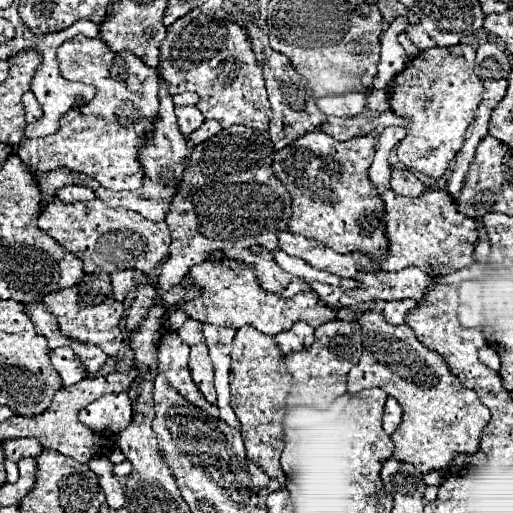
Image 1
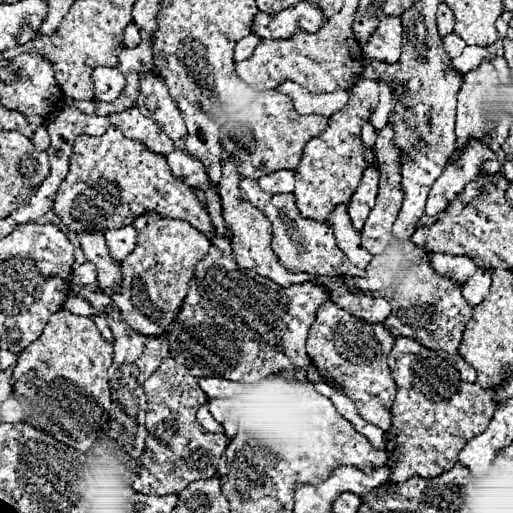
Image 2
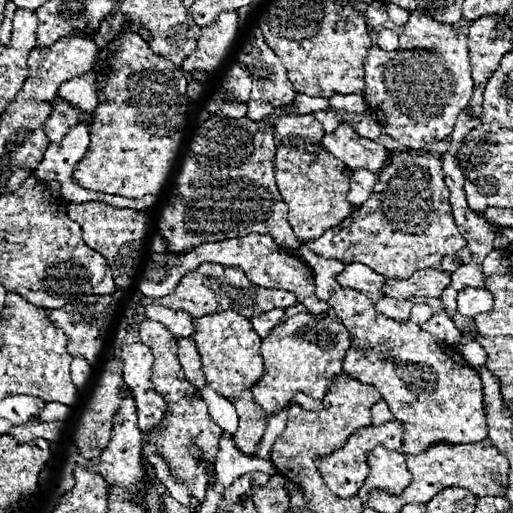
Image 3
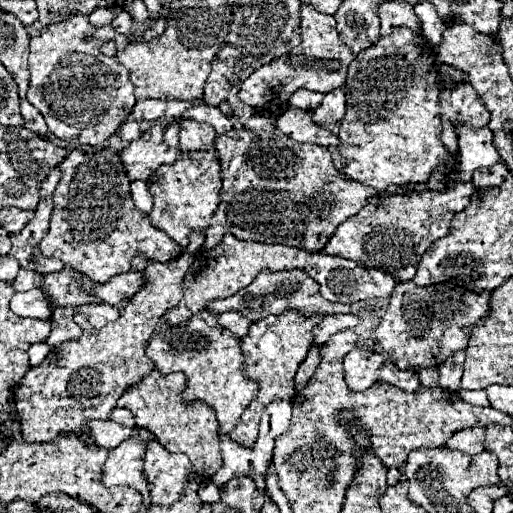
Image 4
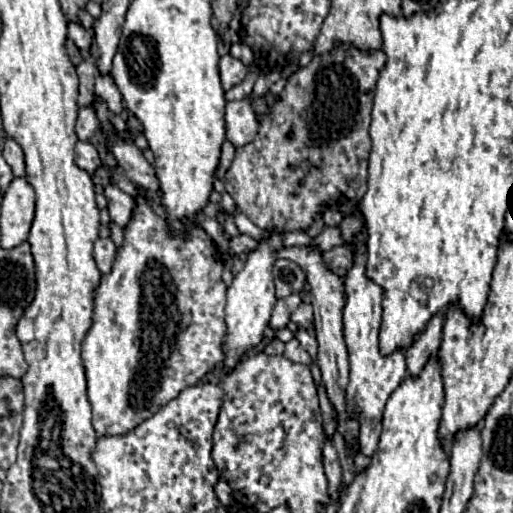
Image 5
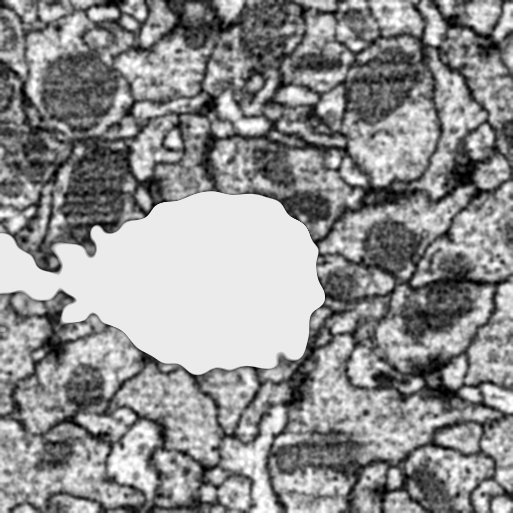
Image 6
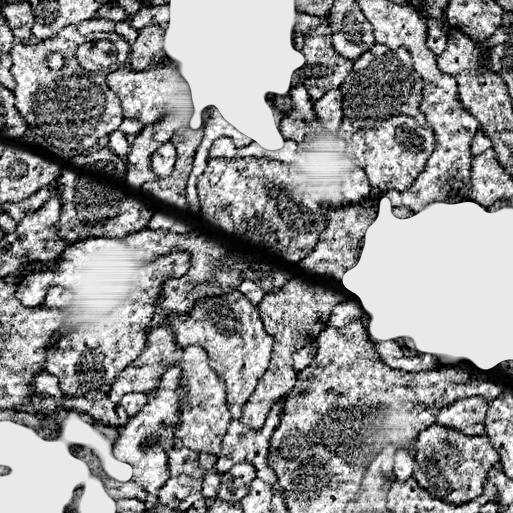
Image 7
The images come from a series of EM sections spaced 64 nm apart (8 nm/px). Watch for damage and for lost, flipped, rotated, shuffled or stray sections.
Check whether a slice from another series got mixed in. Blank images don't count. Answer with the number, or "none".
5

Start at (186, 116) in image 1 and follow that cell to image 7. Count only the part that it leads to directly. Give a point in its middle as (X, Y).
(328, 110)

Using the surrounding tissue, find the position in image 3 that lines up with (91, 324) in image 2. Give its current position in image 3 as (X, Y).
(330, 96)

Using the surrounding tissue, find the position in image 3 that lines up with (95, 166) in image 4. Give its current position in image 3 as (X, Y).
(407, 161)

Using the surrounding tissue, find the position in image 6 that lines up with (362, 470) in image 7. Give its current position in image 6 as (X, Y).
(354, 485)

